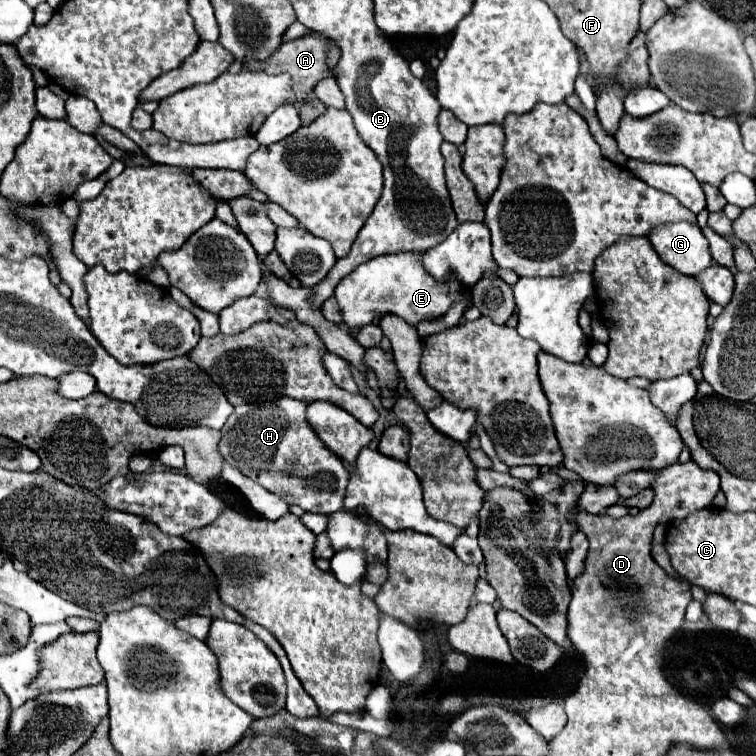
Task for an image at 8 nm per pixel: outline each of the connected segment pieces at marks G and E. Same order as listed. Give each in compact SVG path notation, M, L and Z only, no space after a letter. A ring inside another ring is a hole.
M663 224L651 230L649 240L659 258L685 276L695 278L699 272L713 264L709 242L697 224Z
M421 252L375 256L367 264L359 264L335 288L335 298L339 300L347 328L371 324L377 316L385 314L395 314L407 324L415 326L423 320L441 318L455 302L463 300L465 294L469 294L469 288L459 284L455 274L451 274L445 282L433 280L423 268Z

